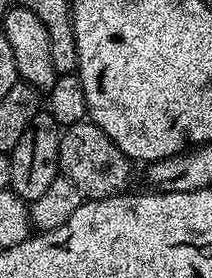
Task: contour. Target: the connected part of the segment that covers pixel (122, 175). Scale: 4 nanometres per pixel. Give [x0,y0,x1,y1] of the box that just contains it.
[60,121,134,200]

